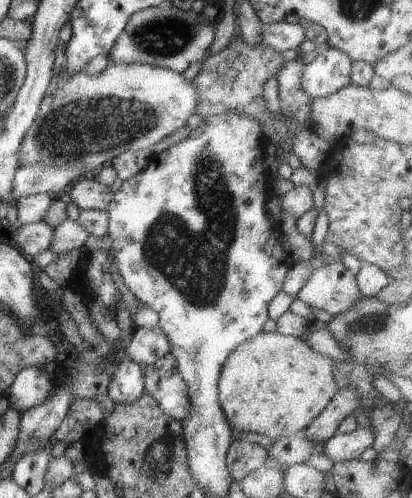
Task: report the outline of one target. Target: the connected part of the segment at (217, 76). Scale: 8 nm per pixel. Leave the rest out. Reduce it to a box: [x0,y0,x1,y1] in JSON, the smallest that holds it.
[191,26,288,131]

